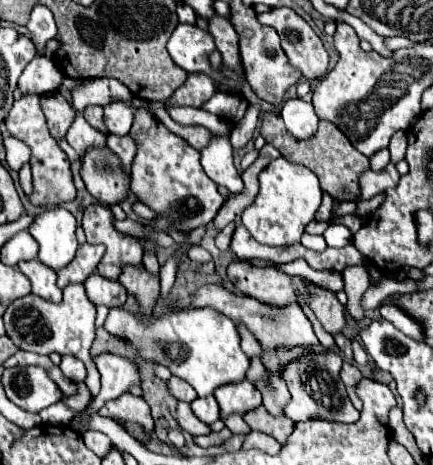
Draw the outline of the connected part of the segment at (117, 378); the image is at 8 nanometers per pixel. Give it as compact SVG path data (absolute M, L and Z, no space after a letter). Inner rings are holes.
M100 355L94 357L94 363L102 375L102 389L92 399L92 407L76 413L74 421L86 423L92 413L98 413L98 409L108 403L110 399L120 397L122 393L130 391L130 387L140 387L142 377L138 371L138 365L122 355Z

